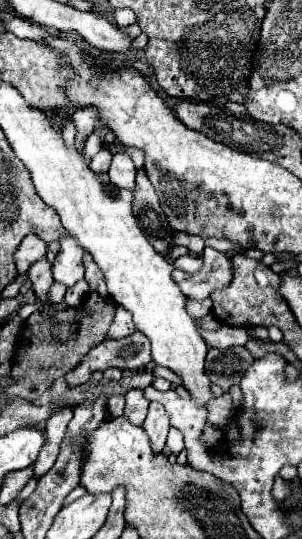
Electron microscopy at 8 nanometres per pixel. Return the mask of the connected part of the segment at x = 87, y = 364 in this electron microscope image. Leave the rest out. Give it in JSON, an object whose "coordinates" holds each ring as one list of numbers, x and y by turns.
{"coordinates":[[133,332,127,338,119,340,103,340,101,346,93,348,77,368,73,368,65,382,69,388,85,384,95,370,107,370,107,368,121,368,121,370,141,370,151,362,151,350,149,340,141,332]]}

